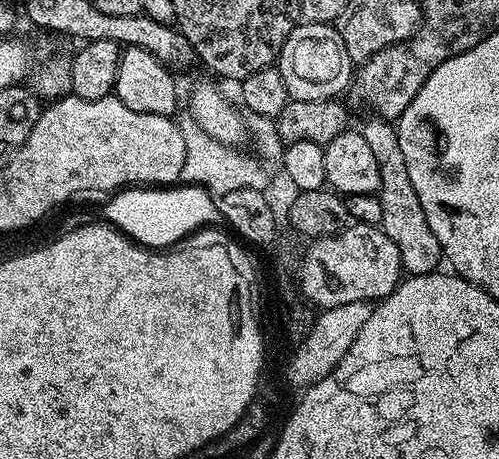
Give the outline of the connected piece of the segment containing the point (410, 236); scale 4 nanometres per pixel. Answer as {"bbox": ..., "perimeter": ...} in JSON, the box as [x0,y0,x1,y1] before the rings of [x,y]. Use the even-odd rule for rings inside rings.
{"bbox":[358,115,444,277],"perimeter":[[[375,115],[369,116],[369,118],[364,126],[359,126],[358,132],[362,135],[362,139],[366,139],[366,143],[370,146],[370,151],[378,163],[378,179],[380,180],[378,196],[382,203],[382,219],[379,228],[383,229],[386,236],[394,242],[394,247],[398,247],[400,267],[405,274],[421,277],[427,273],[437,272],[444,261],[444,252],[430,223],[426,223],[426,211],[422,211],[422,203],[418,203],[418,194],[414,192],[414,183],[410,183],[410,171],[406,171],[406,158],[402,156],[402,147],[398,143],[395,124]]]}

